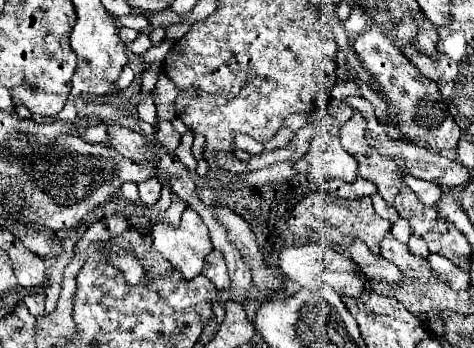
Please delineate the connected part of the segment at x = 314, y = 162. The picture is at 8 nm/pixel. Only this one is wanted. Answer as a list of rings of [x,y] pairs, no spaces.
[[[314,135],[310,141],[310,149],[304,155],[308,161],[308,173],[318,181],[342,179],[352,183],[358,179],[358,163],[346,153],[338,141],[338,137]]]

